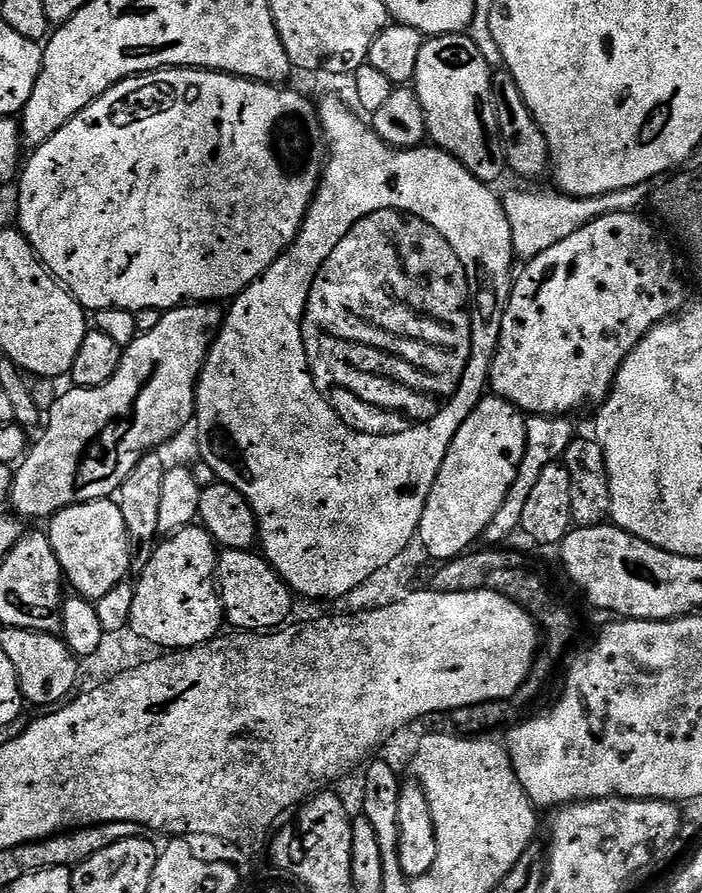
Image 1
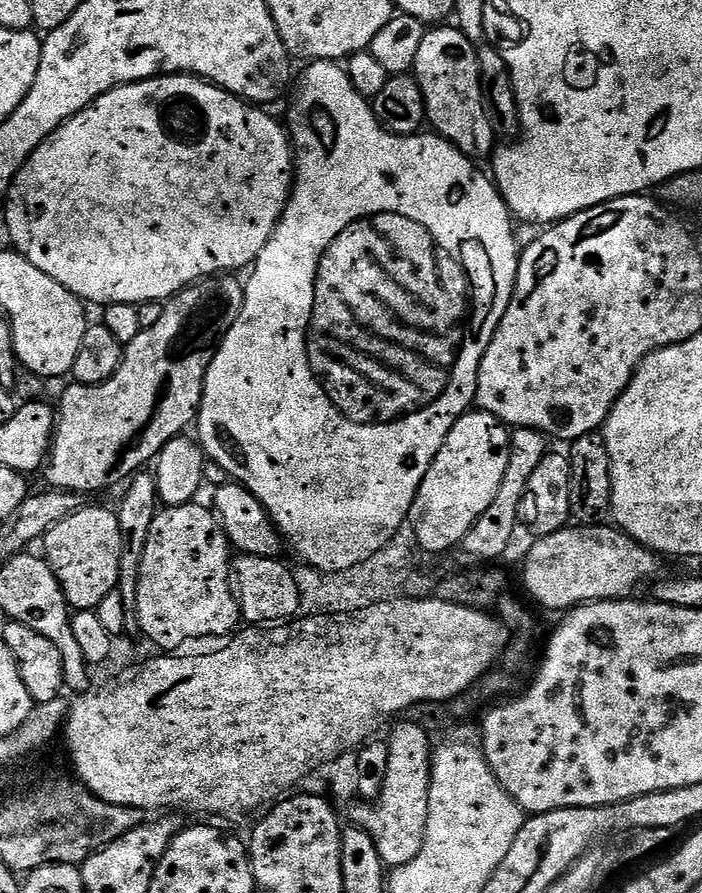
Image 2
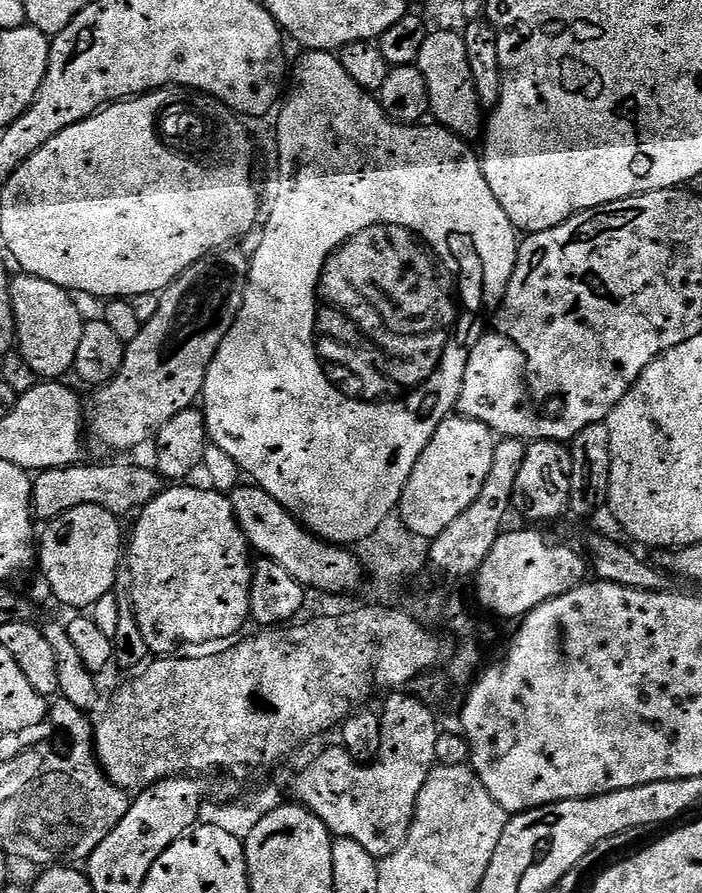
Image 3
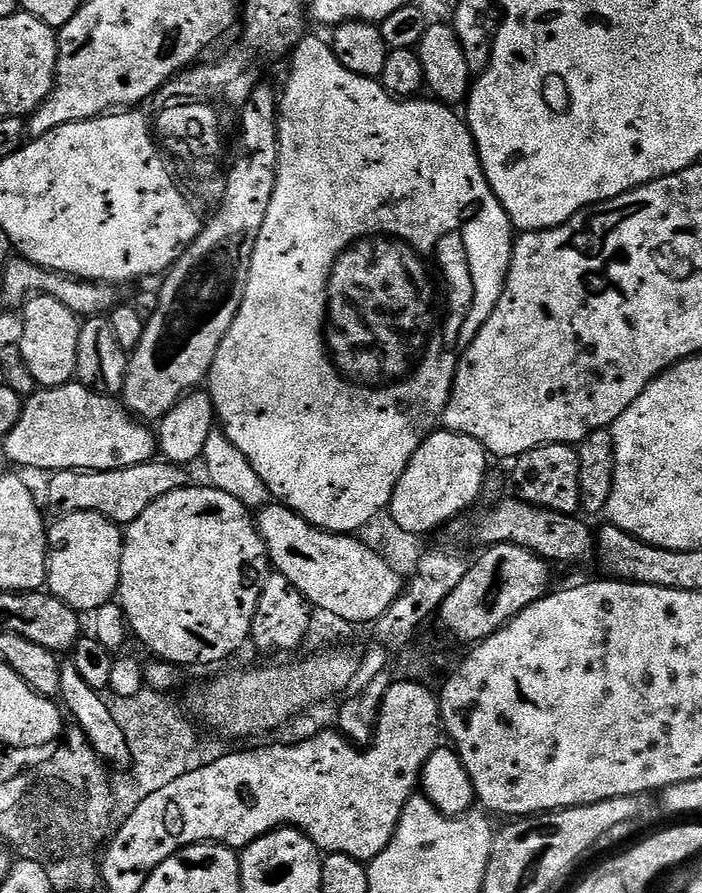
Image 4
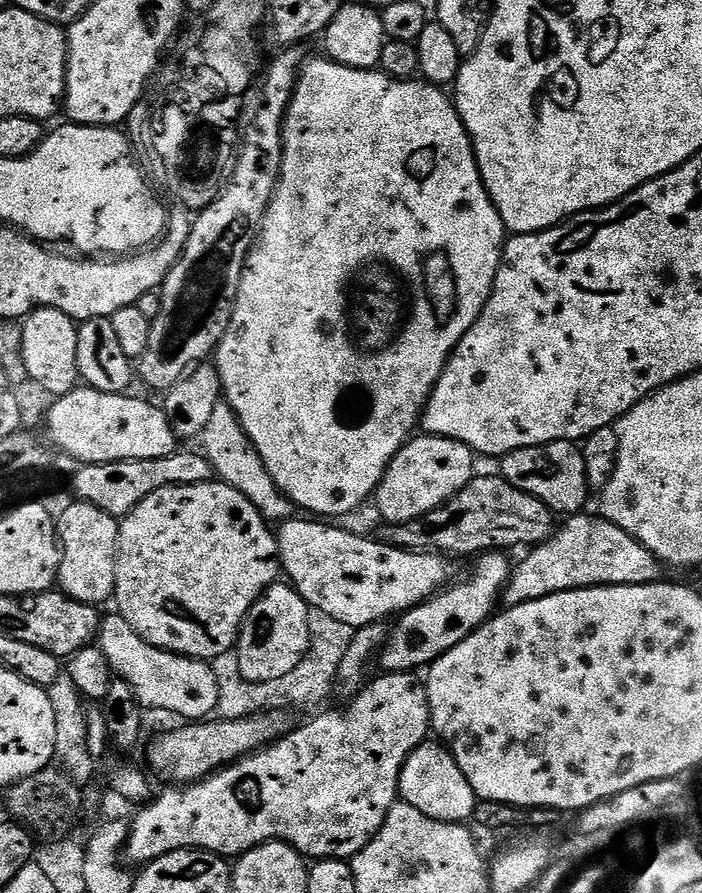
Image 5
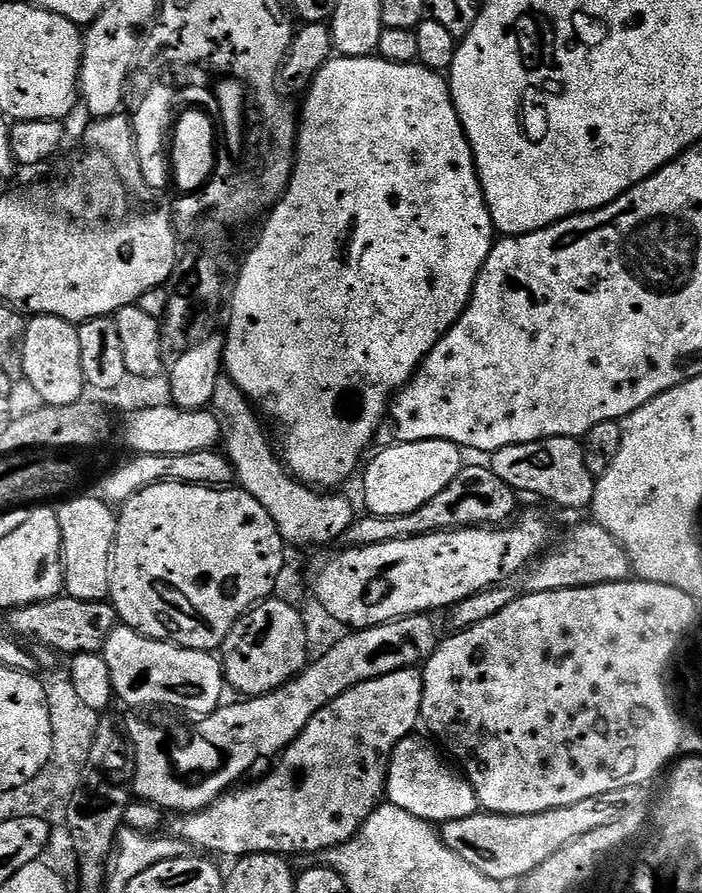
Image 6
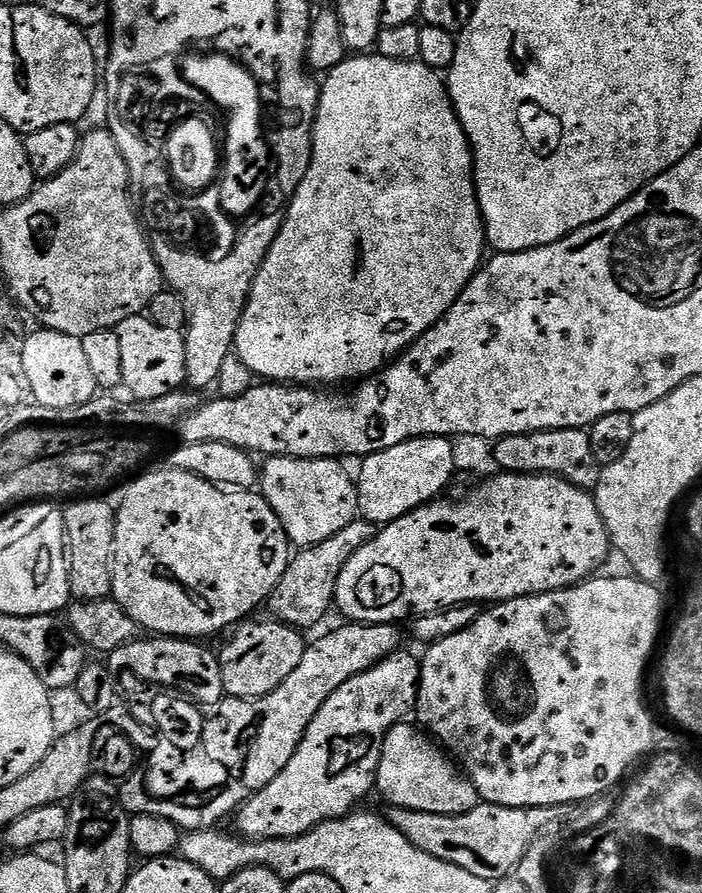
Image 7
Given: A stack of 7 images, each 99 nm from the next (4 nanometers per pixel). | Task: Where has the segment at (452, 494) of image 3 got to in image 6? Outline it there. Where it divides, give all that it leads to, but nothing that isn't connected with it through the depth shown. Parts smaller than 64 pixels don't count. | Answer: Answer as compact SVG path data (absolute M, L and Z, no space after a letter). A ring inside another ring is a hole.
M445 440L426 442L395 442L367 461L368 469L363 469L366 484L367 511L376 517L412 515L432 498L442 493L466 464L465 453L459 444Z

